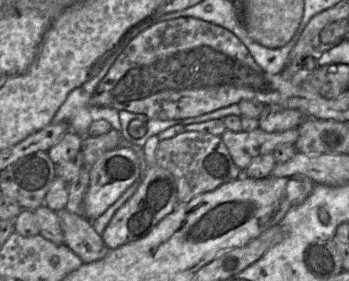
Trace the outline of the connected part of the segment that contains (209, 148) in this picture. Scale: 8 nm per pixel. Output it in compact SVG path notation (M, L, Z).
M186 131L162 140L156 151L156 164L169 171L177 186L177 204L187 203L201 193L215 190L239 178L243 171L234 163L220 135Z

